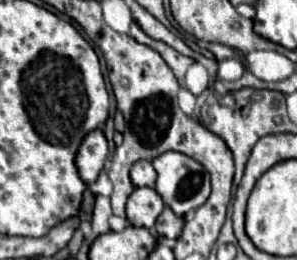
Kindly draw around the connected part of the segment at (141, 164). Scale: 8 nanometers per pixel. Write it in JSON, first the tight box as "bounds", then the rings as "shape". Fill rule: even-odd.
{"bounds":[131,160,157,188],"shape":[[[139,160],[139,162],[133,164],[133,168],[131,168],[133,186],[149,186],[149,188],[153,188],[155,186],[155,178],[157,178],[157,172],[153,170],[151,162]]]}

